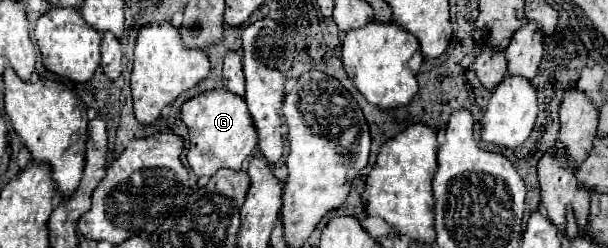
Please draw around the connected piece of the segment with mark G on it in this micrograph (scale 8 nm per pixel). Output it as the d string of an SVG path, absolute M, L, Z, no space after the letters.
M211 89L191 97L181 107L181 119L189 129L187 163L197 177L211 177L221 167L241 169L243 161L257 147L257 131L245 99L227 89Z

